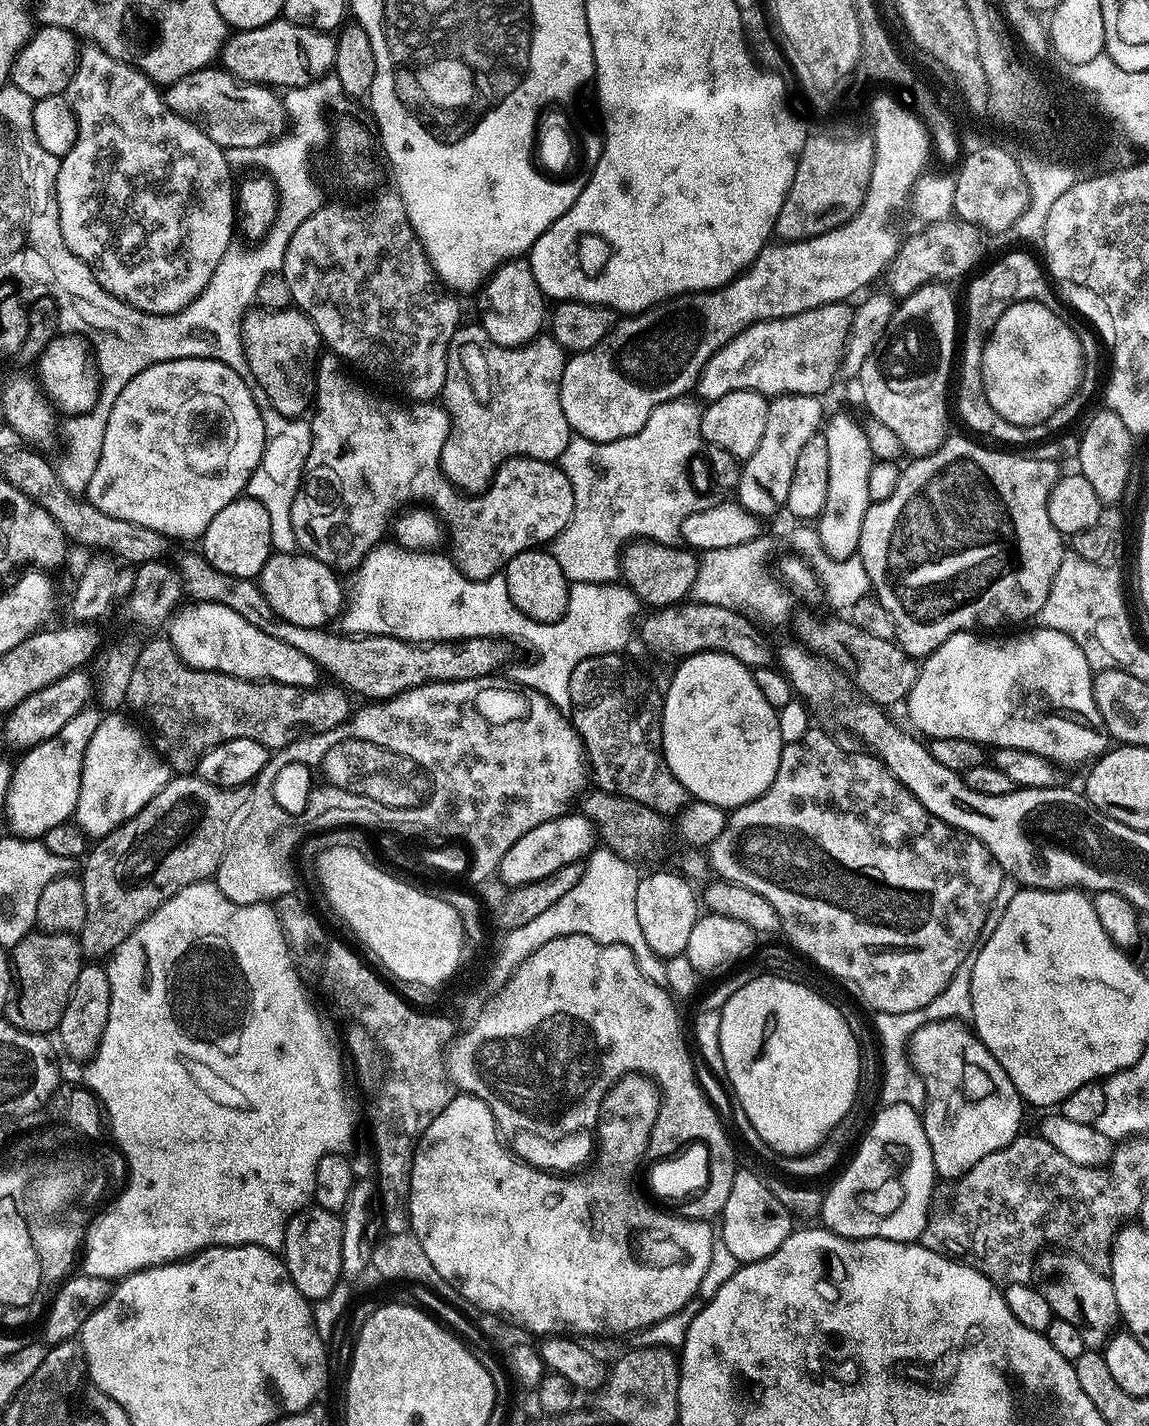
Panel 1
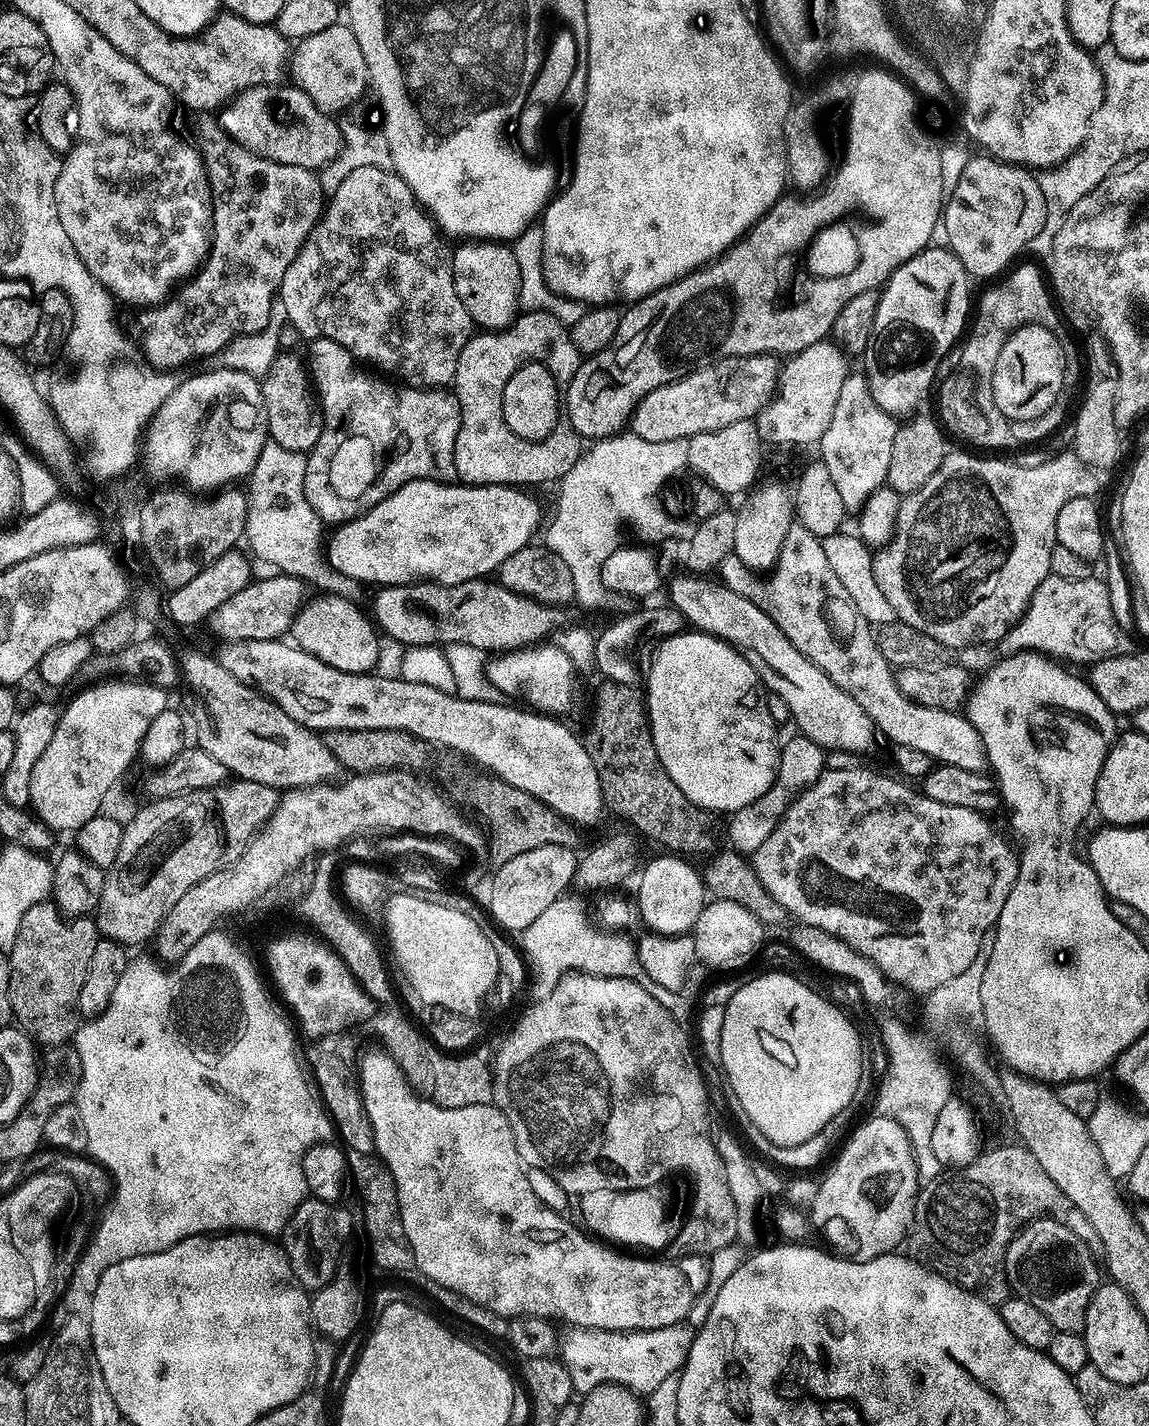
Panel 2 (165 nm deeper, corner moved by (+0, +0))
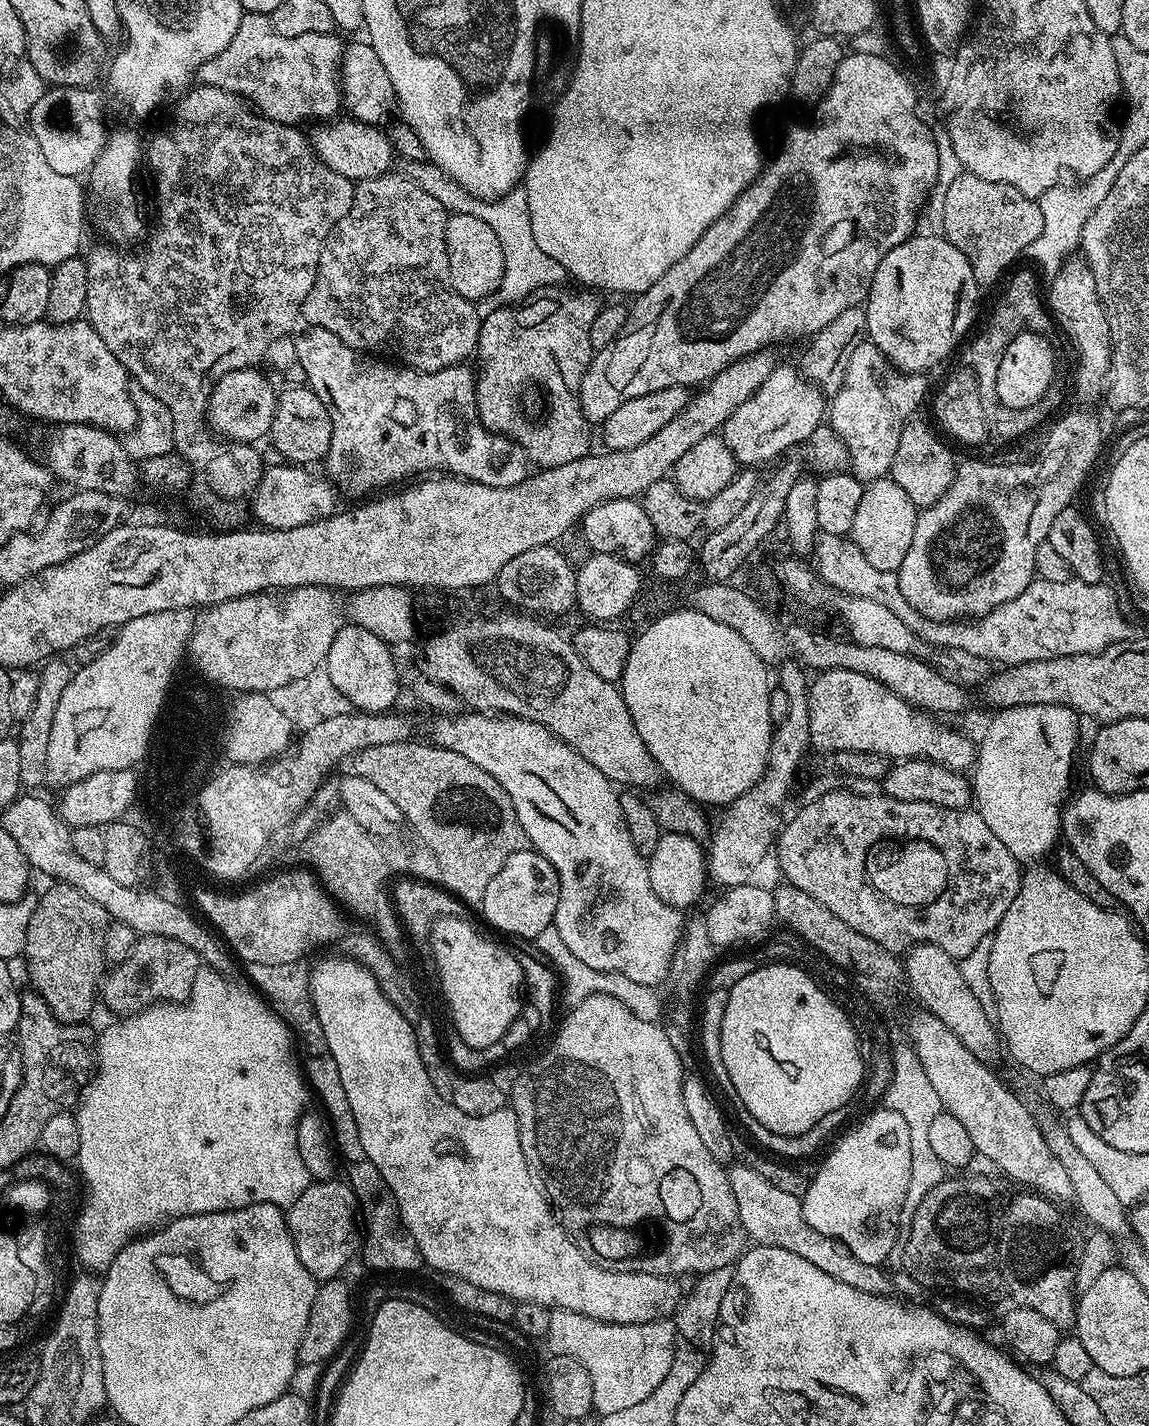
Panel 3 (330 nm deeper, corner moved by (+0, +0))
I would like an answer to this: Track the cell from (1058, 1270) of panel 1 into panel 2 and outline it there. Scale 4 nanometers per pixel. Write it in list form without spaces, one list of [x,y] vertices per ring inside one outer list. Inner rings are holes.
[[[1051,1218],[1025,1224],[1010,1242],[1004,1259],[1009,1289],[1023,1300],[1034,1302],[1057,1332],[1083,1333],[1086,1310],[1102,1283],[1097,1261],[1082,1238],[1062,1222]]]

